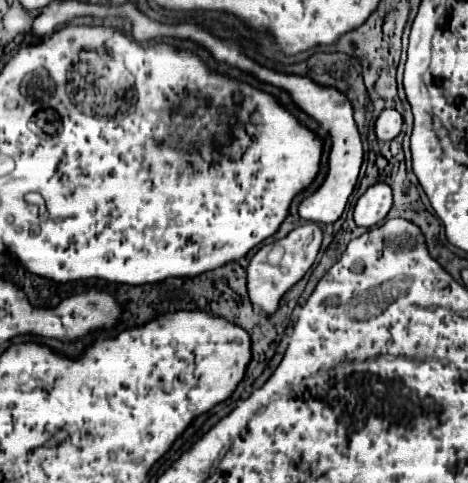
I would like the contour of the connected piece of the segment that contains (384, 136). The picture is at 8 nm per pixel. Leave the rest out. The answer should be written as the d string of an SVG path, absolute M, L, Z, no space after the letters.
M384 110L374 126L378 140L394 140L402 130L402 114L396 110Z

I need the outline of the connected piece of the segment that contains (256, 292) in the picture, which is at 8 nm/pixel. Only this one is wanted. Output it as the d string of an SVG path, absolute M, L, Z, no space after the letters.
M310 222L306 226L294 228L286 238L274 240L264 244L254 258L250 260L246 274L248 274L248 296L254 306L258 306L266 316L274 316L280 304L280 298L290 290L314 264L316 254L322 244L322 230L318 224Z

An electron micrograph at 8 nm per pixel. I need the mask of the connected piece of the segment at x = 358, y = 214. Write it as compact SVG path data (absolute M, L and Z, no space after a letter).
M378 182L370 186L356 202L354 222L362 228L372 228L386 218L392 208L392 190L388 184Z

